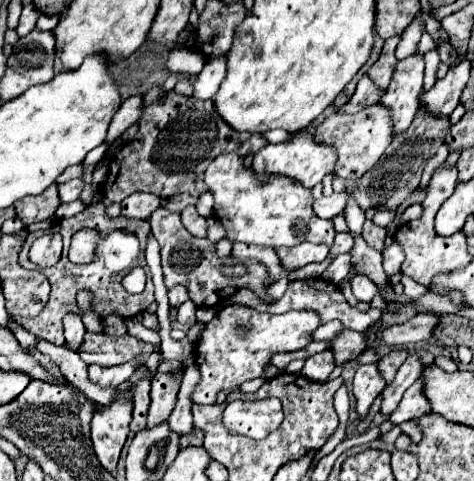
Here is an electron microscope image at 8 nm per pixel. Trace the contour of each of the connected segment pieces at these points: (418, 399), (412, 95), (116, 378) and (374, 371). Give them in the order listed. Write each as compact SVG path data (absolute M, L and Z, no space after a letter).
M418 380L414 386L410 386L404 394L404 398L400 400L398 404L398 410L390 414L390 422L392 424L402 424L402 422L408 422L408 420L414 420L414 418L420 418L424 414L430 412L430 404L422 392L422 382Z
M414 54L396 64L392 82L386 94L380 98L380 104L392 110L394 136L402 134L410 126L418 110L420 96L422 96L422 78L424 78L424 58L422 56Z
M136 360L120 364L120 366L110 366L110 368L102 368L98 364L90 364L88 365L88 376L90 376L92 382L96 382L100 386L116 388L118 384L128 380L134 370L136 370Z
M362 364L356 370L352 392L356 396L356 412L360 418L364 418L368 414L372 402L384 390L384 386L386 386L386 382L380 376L376 364Z

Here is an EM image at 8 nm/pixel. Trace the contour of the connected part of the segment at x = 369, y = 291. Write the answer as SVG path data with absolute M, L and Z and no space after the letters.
M356 276L352 280L352 290L354 290L354 296L362 302L370 302L378 294L378 288L364 276Z

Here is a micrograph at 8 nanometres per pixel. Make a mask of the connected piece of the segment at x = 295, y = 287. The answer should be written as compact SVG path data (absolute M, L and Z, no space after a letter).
M306 278L306 280L294 280L294 282L290 282L290 284L288 284L288 290L284 292L284 296L282 296L278 302L274 302L274 304L264 304L264 302L260 302L250 290L238 290L234 296L230 296L228 300L224 300L220 306L224 308L224 306L230 306L230 304L250 306L250 308L256 308L258 312L268 312L268 314L284 314L284 312L288 312L288 310L314 310L314 312L320 316L322 324L326 324L326 322L330 322L330 320L340 320L344 328L356 330L356 332L368 330L372 324L380 322L380 318L382 318L382 310L370 308L368 312L360 312L358 308L352 308L352 306L346 302L346 298L342 296L340 288L338 288L336 284L324 280L324 278Z

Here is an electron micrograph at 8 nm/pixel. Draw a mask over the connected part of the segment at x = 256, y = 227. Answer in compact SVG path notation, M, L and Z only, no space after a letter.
M222 154L206 170L206 184L214 196L214 216L228 230L228 240L258 244L258 246L298 246L300 242L326 244L334 240L332 220L316 218L312 210L311 189L304 188L290 178L272 178L270 182L256 184L252 170L242 166L242 156Z

